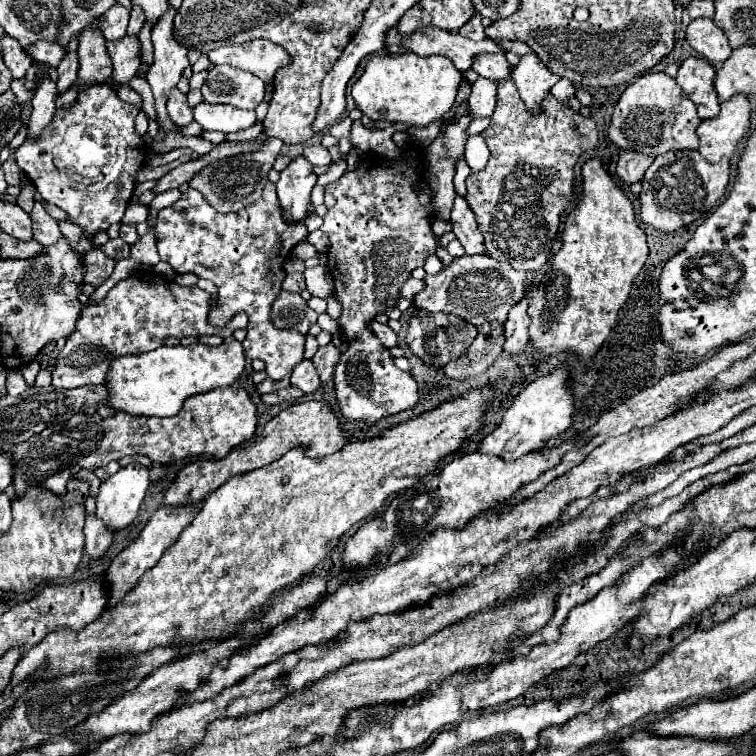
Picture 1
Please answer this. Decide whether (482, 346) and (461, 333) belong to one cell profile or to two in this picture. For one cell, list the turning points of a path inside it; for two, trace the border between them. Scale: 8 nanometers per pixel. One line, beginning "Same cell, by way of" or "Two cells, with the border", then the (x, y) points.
Two cells, with the border (443, 369), (452, 360), (461, 359), (461, 357), (467, 354), (468, 348), (471, 347), (471, 343), (473, 343), (478, 335), (478, 328)

